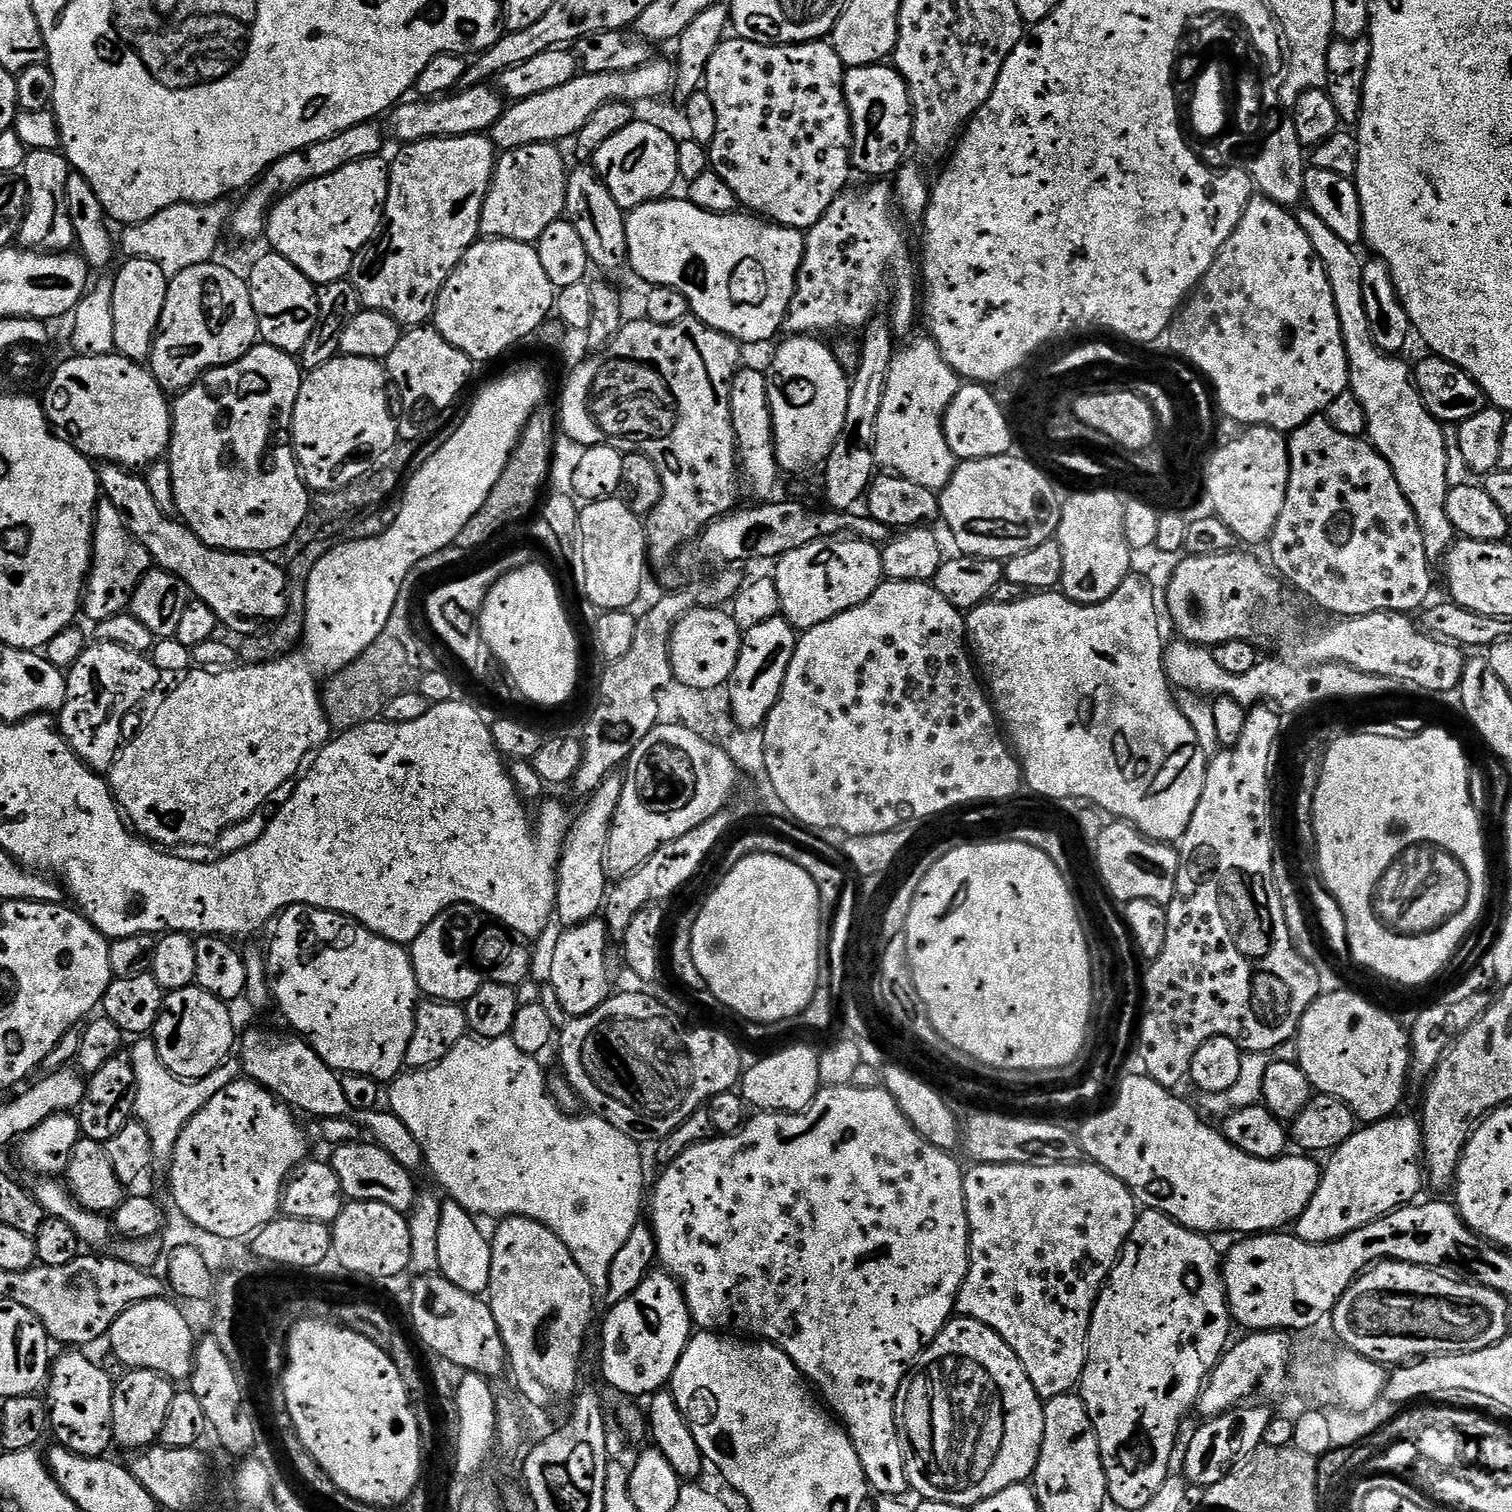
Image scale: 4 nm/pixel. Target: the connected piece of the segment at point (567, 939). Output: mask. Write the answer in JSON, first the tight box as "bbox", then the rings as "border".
{"bbox":[548,919,613,1018],"border":[[[603,919],[587,920],[585,924],[579,924],[573,928],[564,928],[561,936],[557,938],[556,945],[552,948],[552,965],[548,968],[548,976],[552,979],[550,991],[558,994],[560,1012],[568,1018],[585,1016],[593,1012],[598,1006],[607,1002],[613,995],[612,976],[608,973],[608,939],[610,933]]]}

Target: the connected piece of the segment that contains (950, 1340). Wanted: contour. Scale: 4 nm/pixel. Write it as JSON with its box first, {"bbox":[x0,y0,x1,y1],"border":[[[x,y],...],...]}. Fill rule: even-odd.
{"bbox":[896,1315,1045,1509],"border":[[[957,1315],[948,1321],[946,1327],[940,1331],[933,1344],[925,1348],[924,1353],[916,1359],[916,1363],[903,1386],[898,1390],[896,1399],[896,1422],[900,1425],[900,1438],[904,1441],[904,1457],[906,1458],[906,1474],[911,1491],[917,1492],[917,1497],[934,1502],[950,1502],[954,1506],[971,1509],[973,1504],[990,1498],[990,1494],[998,1494],[998,1490],[1006,1490],[1006,1486],[1023,1484],[1033,1479],[1038,1454],[1042,1450],[1042,1434],[1044,1433],[1045,1401],[1034,1390],[1034,1382],[1026,1374],[1022,1362],[1018,1362],[1018,1354],[1006,1346],[1006,1342],[990,1326],[969,1316]]]}

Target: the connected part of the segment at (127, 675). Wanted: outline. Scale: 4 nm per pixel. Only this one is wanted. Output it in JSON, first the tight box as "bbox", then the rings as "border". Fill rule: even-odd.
{"bbox":[58,642,162,773],"border":[[[96,642],[84,649],[78,662],[67,669],[66,675],[68,678],[66,702],[58,713],[60,734],[93,772],[111,773],[122,747],[120,727],[124,724],[124,715],[127,714],[131,704],[138,703],[140,696],[146,695],[159,682],[162,676],[161,669],[155,668],[145,653],[126,650],[117,644]]]}

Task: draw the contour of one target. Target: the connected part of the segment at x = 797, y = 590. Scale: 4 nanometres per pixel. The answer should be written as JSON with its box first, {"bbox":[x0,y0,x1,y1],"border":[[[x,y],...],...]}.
{"bbox":[775,538,885,630],"border":[[[825,538],[798,550],[790,550],[775,561],[780,610],[797,630],[807,630],[866,602],[885,579],[881,549],[859,538]]]}

